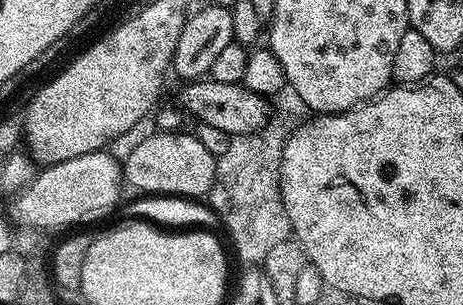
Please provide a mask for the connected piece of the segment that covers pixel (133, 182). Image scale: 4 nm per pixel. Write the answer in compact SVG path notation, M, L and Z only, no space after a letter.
M154 131L151 137L146 137L130 154L126 161L121 162L122 176L125 184L134 189L139 189L142 195L174 194L178 197L193 199L205 198L204 195L210 188L216 185L216 159L208 153L207 148L200 143L200 139L195 137L193 132L159 132Z

